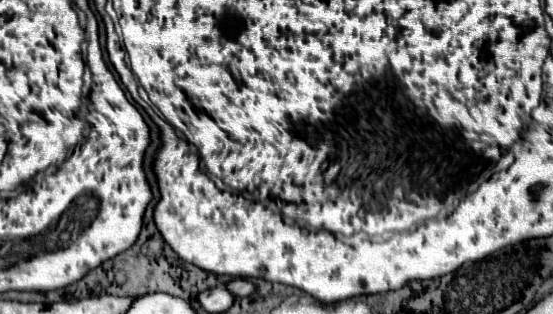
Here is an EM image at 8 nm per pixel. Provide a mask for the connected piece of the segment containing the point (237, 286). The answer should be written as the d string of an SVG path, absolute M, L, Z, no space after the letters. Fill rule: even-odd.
M232 279L232 281L226 283L226 289L234 297L248 297L254 291L254 285L250 281L244 281L244 279Z

